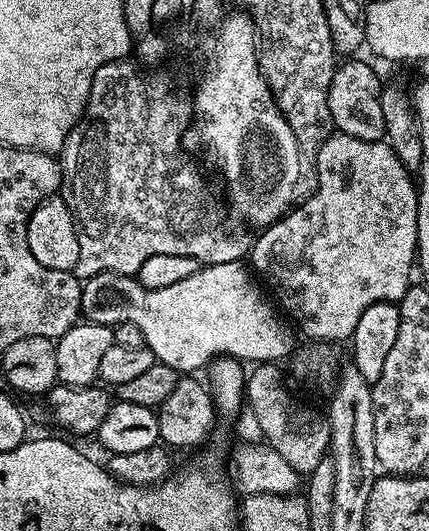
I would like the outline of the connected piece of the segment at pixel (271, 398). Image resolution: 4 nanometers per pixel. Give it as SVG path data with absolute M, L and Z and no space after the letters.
M260 362L248 372L245 383L247 409L258 420L264 442L277 451L297 474L307 477L328 456L330 423L326 414L299 403L291 395L279 368L274 362Z

